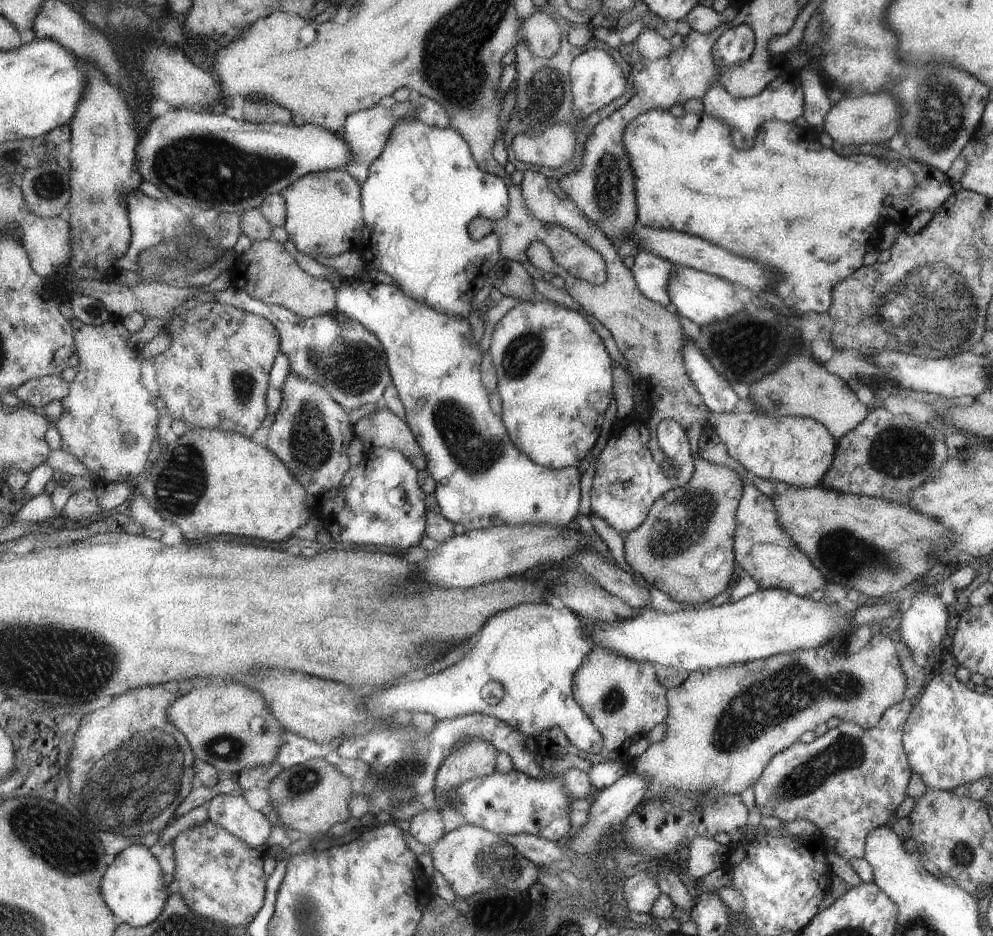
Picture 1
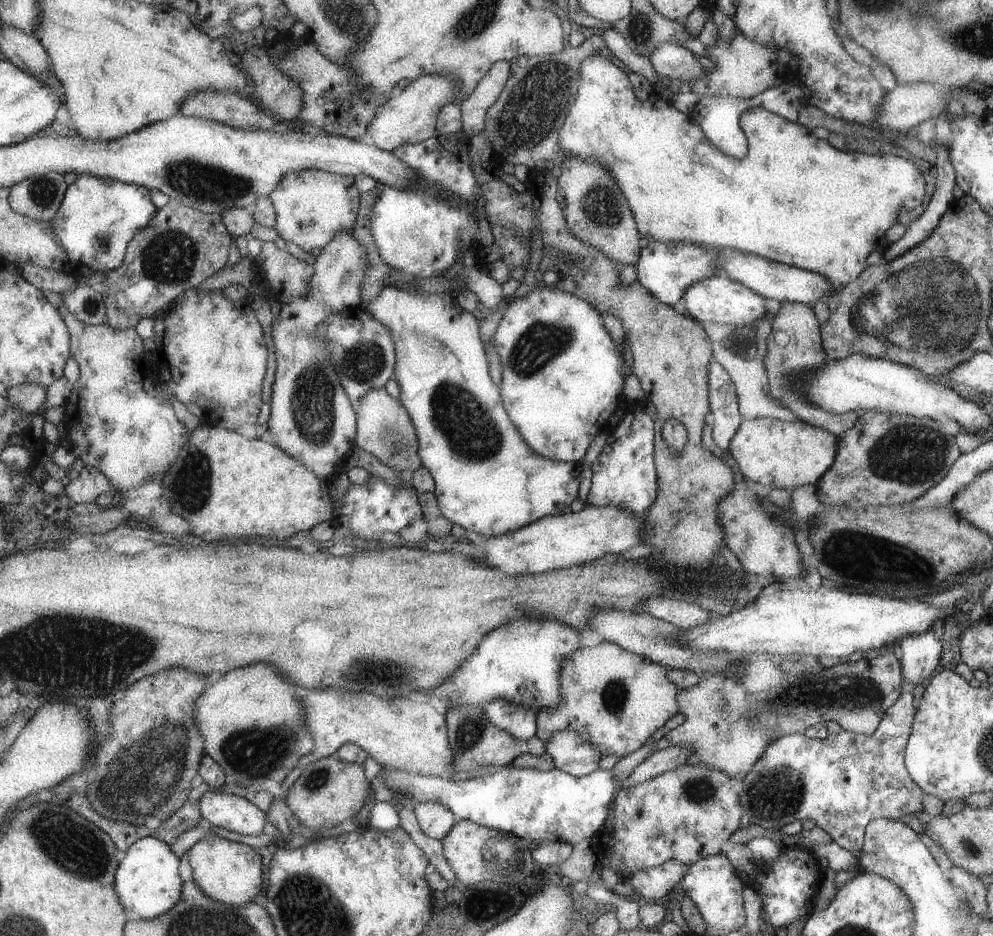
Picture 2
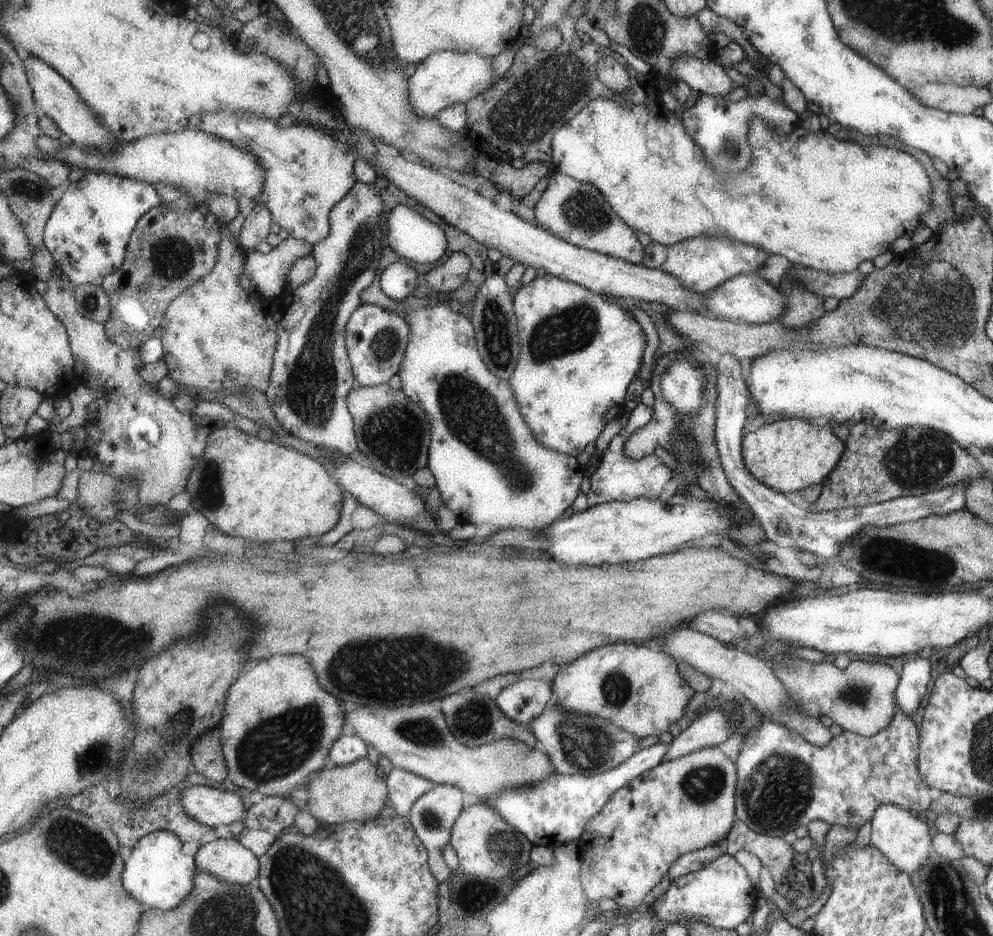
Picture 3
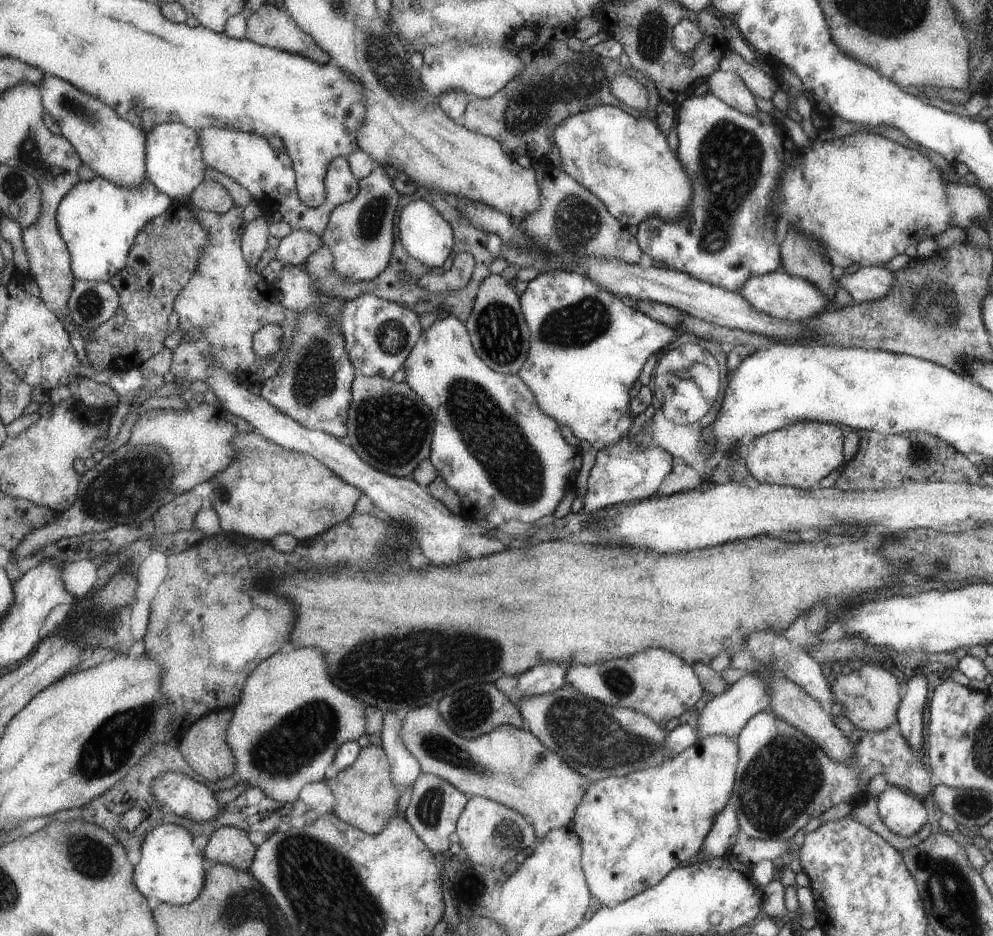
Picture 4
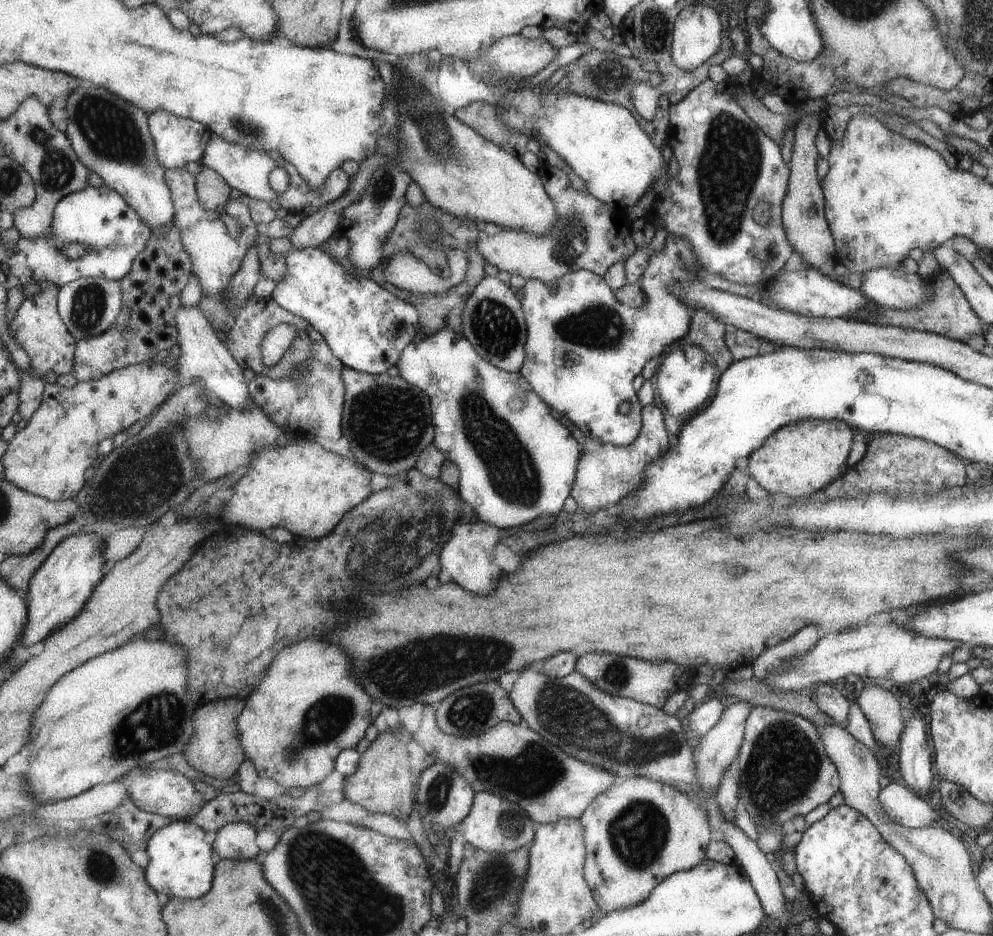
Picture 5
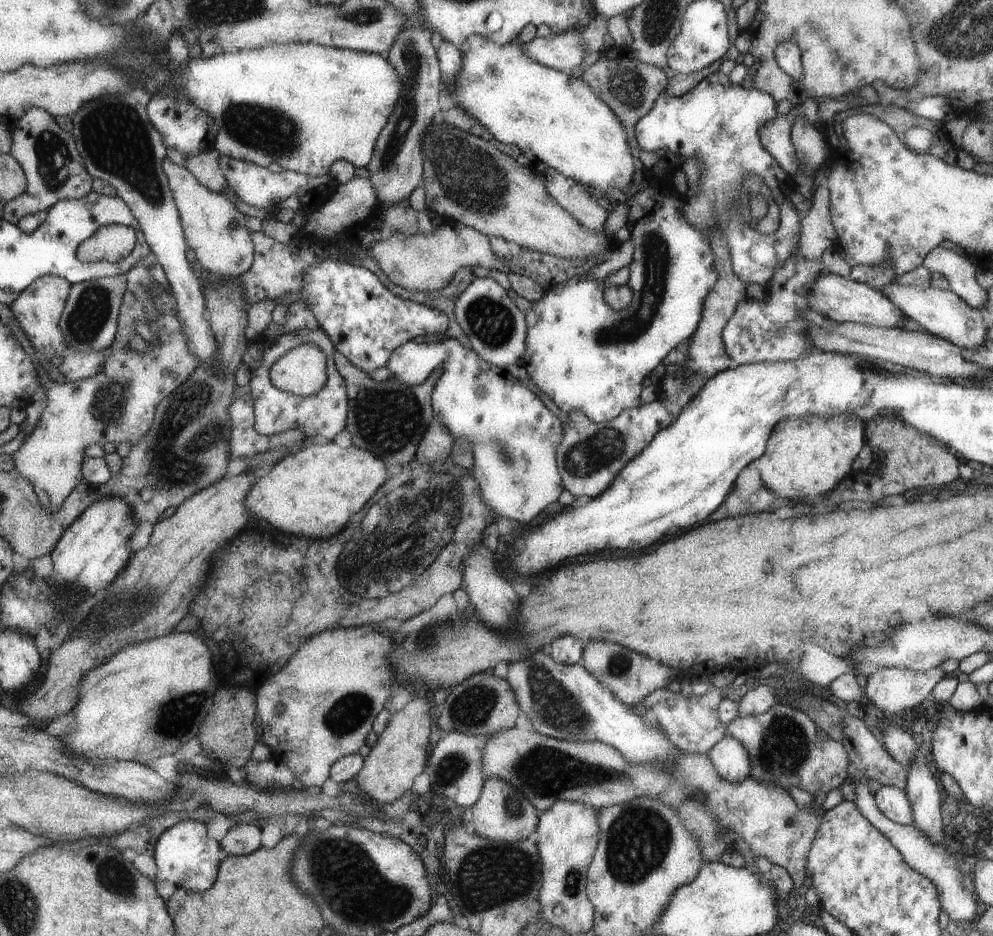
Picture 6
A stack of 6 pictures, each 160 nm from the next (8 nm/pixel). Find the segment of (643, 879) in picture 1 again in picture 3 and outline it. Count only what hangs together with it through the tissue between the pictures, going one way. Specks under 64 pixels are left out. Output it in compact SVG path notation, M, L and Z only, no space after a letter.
M721 841L720 843L707 845L706 847L689 852L686 855L679 856L679 859L676 859L666 872L668 880L671 882L671 880L675 880L677 876L683 876L700 870L705 864L709 864L713 858L725 854L725 841Z

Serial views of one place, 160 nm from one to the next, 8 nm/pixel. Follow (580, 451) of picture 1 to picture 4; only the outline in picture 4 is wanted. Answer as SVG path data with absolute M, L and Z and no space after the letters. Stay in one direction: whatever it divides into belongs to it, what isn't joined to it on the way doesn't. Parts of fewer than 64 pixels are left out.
M581 269L539 273L520 295L520 311L530 333L525 360L516 373L531 388L536 404L559 426L567 426L579 442L589 442L592 452L618 443L635 416L629 408L629 386L639 376L643 362L671 340L673 330L632 307L611 308L611 293L589 280Z

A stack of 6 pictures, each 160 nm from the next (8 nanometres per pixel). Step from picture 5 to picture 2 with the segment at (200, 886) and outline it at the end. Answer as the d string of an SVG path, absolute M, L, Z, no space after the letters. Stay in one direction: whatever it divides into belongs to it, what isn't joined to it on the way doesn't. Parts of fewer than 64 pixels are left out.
M155 836L138 840L120 862L115 889L131 920L152 920L172 910L181 899L184 883L179 874L181 860L168 842Z

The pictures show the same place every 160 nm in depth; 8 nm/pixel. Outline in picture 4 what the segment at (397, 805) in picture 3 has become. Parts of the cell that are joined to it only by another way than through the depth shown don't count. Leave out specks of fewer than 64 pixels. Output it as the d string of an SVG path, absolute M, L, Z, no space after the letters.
M386 711L382 715L382 727L379 736L386 756L389 758L390 776L396 785L404 789L412 785L421 770L418 760L406 749L399 736L400 726L400 714Z

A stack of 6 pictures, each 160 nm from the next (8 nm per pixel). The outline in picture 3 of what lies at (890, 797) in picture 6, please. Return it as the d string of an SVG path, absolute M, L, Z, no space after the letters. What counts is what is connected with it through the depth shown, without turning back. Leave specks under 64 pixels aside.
M883 804L874 812L871 819L871 837L869 846L878 849L886 856L886 859L894 864L901 872L909 876L917 874L923 863L926 863L929 852L931 836L923 820L919 820L915 814L899 808L895 804Z

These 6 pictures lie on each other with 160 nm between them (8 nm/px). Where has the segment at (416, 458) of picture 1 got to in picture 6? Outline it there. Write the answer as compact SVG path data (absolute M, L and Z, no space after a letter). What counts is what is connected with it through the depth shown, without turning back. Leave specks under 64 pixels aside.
M336 351L334 365L346 383L349 397L345 430L351 435L351 445L374 453L386 466L409 463L427 427L433 422L435 414L431 397L437 374L431 373L425 382L409 386L389 379L385 382L375 381Z

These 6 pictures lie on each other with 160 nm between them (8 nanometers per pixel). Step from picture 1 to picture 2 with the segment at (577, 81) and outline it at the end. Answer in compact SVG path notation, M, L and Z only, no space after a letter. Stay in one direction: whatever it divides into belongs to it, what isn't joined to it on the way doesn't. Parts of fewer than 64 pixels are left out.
M599 52L592 53L586 60L582 61L578 93L565 123L558 132L558 148L563 160L571 156L579 161L602 165L609 170L630 206L630 212L634 216L634 221L637 222L640 236L648 240L659 240L665 243L684 241L699 246L706 245L710 248L728 247L807 270L807 272L821 274L823 280L829 282L831 290L837 291L862 273L863 268L866 268L865 258L867 258L869 252L877 251L879 244L881 246L887 245L883 241L883 236L885 236L885 230L895 222L897 212L900 212L901 208L916 208L922 203L922 197L925 194L923 176L905 158L891 154L869 155L861 152L839 152L839 150L833 148L833 145L829 146L825 140L819 140L814 136L811 129L799 126L796 122L784 120L781 116L768 112L762 107L751 108L740 115L739 127L747 138L747 155L741 159L729 157L727 154L721 153L717 147L707 140L705 134L690 118L689 114L682 114L679 110L675 110L671 102L661 100L658 95L655 95L653 104L637 102L635 96L631 94L629 86L627 88L623 86L623 74L625 72L621 72L617 66L613 66Z

